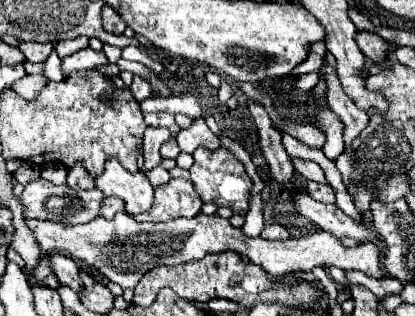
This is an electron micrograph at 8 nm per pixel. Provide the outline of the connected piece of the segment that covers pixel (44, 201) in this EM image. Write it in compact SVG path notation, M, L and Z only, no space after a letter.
M38 178L34 182L28 182L20 200L26 206L26 218L36 218L36 220L54 220L60 224L86 224L100 216L100 206L102 206L102 194L92 188L92 190L72 190L68 184L56 186L44 178Z

